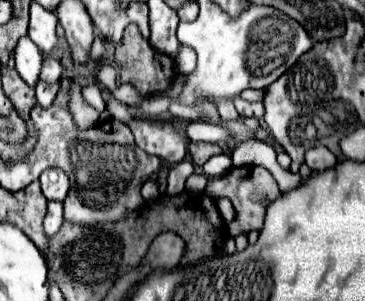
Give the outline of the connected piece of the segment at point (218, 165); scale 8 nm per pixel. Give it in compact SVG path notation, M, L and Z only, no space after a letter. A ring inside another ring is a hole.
M217 154L203 164L203 172L209 176L221 176L229 168L231 168L231 156L227 156L227 154Z

